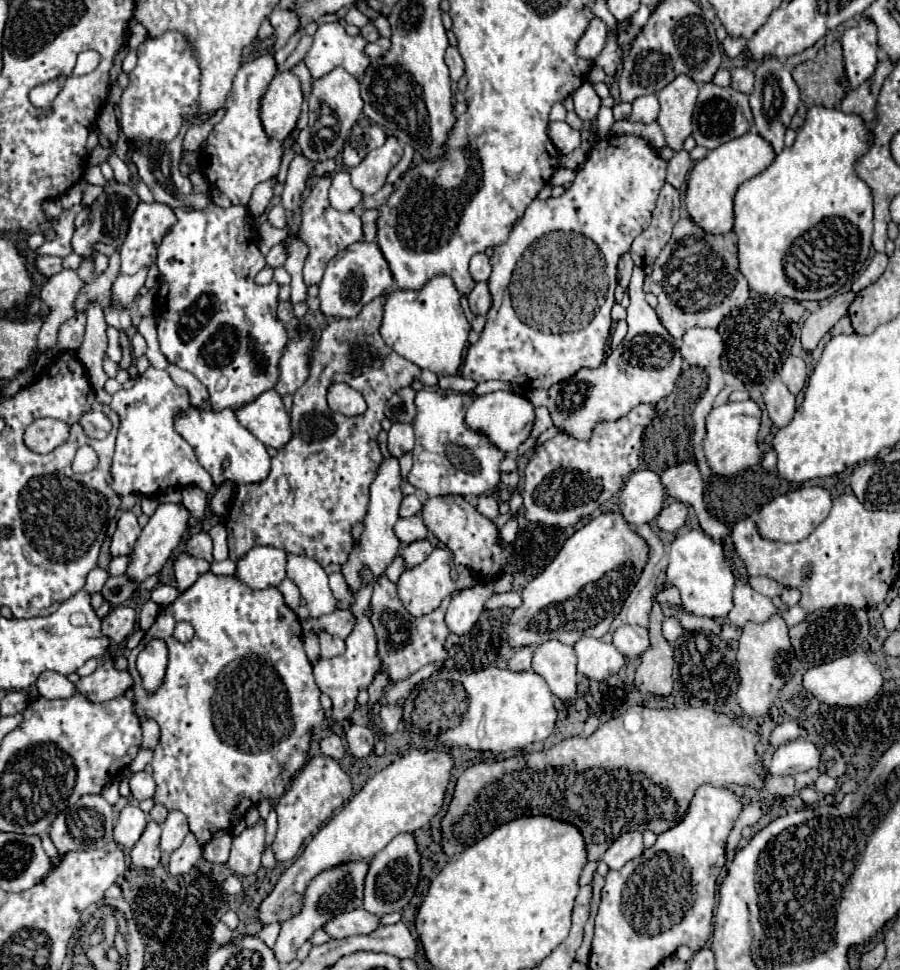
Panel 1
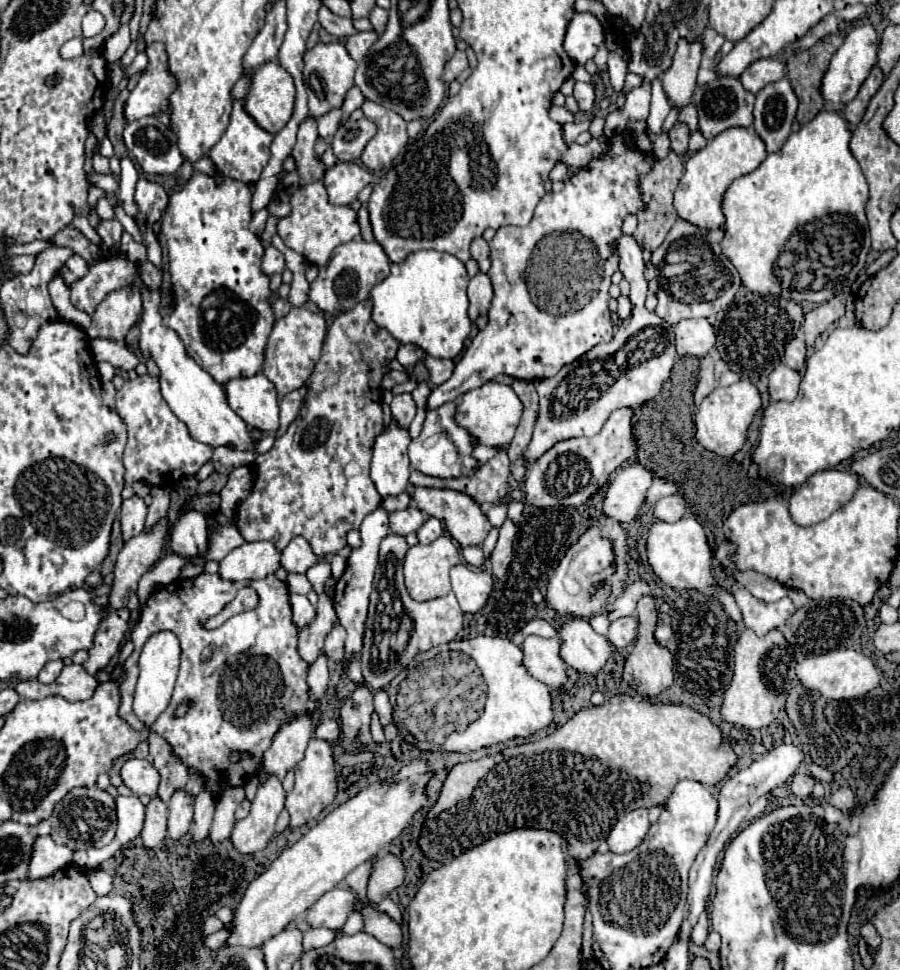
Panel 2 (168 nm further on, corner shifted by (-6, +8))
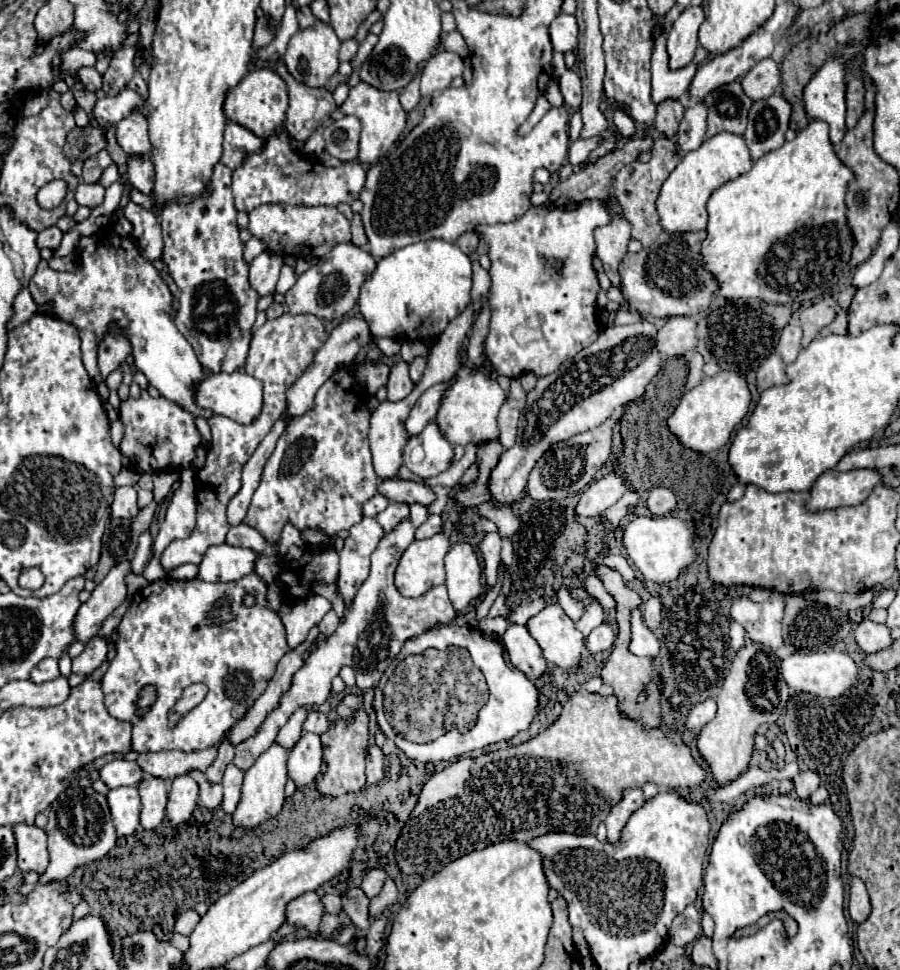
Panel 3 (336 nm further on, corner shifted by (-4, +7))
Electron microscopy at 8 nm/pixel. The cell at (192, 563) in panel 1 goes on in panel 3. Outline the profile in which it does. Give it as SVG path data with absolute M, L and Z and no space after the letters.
M186 468L180 472L180 488L172 492L172 500L166 510L166 518L160 524L158 536L152 544L152 558L146 564L144 578L154 582L160 578L160 554L166 546L176 538L188 538L196 524L196 484L194 484L194 470Z

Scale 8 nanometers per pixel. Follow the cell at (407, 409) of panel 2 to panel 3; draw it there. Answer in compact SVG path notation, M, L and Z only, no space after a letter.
M396 362L390 368L390 376L388 376L388 400L402 400L412 392L414 382L408 376L408 362Z

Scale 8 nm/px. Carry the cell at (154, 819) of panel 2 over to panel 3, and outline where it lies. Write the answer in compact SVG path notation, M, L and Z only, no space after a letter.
M142 778L138 784L142 810L140 810L140 824L144 830L154 830L166 816L166 802L168 802L168 784L162 778Z

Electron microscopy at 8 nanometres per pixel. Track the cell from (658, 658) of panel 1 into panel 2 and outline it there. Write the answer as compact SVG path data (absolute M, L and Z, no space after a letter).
M642 597L642 601L638 601L638 617L640 617L640 629L638 629L638 641L630 653L630 657L626 659L624 665L624 679L630 683L630 687L634 687L636 691L640 691L642 695L654 697L660 695L662 691L666 691L672 681L674 681L674 657L672 653L662 647L656 639L654 639L654 631L658 625L658 605L654 597Z

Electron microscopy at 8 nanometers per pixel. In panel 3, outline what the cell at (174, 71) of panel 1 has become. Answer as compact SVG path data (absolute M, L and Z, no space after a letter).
M124 90L116 98L98 98L92 114L98 120L116 124L120 118L126 118L136 106L142 106L142 98L134 90Z

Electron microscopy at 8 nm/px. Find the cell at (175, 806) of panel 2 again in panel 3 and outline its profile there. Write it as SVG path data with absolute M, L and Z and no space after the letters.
M188 774L176 776L172 780L166 806L166 816L172 822L172 826L188 822L196 808L196 802L198 802L198 784Z

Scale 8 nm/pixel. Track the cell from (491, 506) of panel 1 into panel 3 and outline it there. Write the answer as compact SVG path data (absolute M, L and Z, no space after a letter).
M488 532L480 544L483 559L483 574L488 588L494 588L498 580L498 566L500 566L500 536L498 532Z

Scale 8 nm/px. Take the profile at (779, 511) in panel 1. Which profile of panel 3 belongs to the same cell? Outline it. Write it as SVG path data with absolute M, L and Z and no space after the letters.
M860 468L850 472L828 470L812 486L808 508L816 512L824 508L832 510L840 506L858 506L870 496L870 492L878 482L880 482L880 472L870 468Z

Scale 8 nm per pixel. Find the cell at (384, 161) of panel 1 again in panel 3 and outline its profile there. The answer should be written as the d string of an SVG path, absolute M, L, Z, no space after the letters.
M358 82L354 88L350 88L348 98L342 106L338 106L342 114L352 114L362 122L362 134L360 134L360 152L358 160L364 164L376 164L382 156L388 154L390 146L400 138L406 126L406 110L400 106L398 92L386 92L378 90L376 86L370 86L366 82Z

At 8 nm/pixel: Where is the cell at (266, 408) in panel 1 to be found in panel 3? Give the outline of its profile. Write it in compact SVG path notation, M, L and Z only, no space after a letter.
M236 370L232 374L206 372L206 376L194 386L194 402L198 408L212 410L214 414L228 416L230 420L240 422L240 424L248 424L254 418L258 418L258 414L260 414L262 386L260 386L260 380L252 378L250 374L246 374L242 370Z

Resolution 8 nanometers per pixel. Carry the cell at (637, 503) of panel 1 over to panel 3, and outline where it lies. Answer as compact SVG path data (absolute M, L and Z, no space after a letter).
M608 474L600 480L594 480L582 492L582 496L576 504L576 514L586 516L586 518L596 518L596 514L600 514L608 506L616 504L616 500L620 500L620 496L624 492L628 492L628 488L626 488L624 480L616 474Z

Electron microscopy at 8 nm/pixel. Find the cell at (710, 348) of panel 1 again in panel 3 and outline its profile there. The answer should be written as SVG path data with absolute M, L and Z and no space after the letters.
M688 316L668 318L656 334L656 350L668 358L684 356L688 350L696 348L696 342L696 322Z

